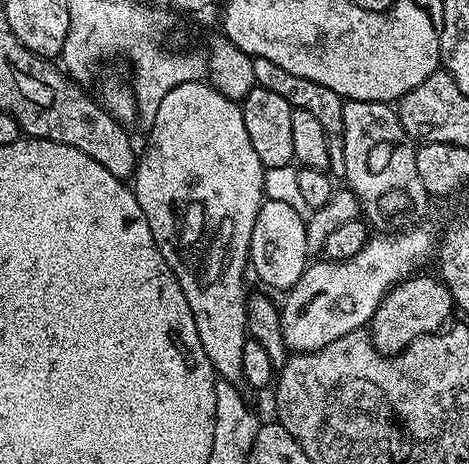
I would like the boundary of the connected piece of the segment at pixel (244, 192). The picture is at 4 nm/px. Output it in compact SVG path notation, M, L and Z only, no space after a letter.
M199 78L186 80L181 86L173 86L165 98L161 98L161 106L157 106L157 118L149 126L151 137L147 140L147 149L142 149L135 166L133 191L141 206L141 214L145 214L145 222L149 222L149 230L153 230L153 238L157 242L157 250L161 250L161 258L173 270L181 290L185 294L185 302L189 302L189 310L193 310L193 322L197 322L199 336L211 336L211 344L215 344L215 352L245 351L247 335L247 296L243 292L243 275L249 272L249 257L251 255L251 235L253 222L257 222L259 207L263 205L263 174L264 167L261 158L257 158L257 150L253 150L253 142L249 142L249 133L245 131L245 118L242 107L236 101L230 100L225 94L218 92L210 83Z

